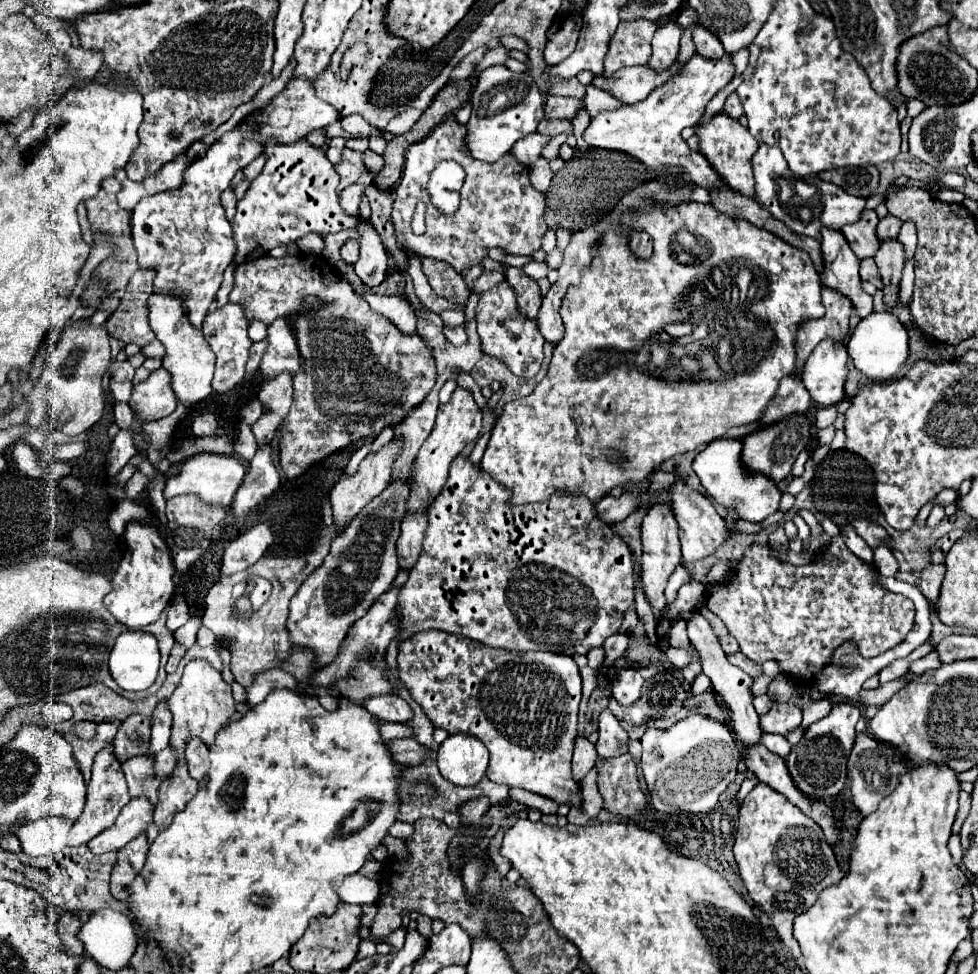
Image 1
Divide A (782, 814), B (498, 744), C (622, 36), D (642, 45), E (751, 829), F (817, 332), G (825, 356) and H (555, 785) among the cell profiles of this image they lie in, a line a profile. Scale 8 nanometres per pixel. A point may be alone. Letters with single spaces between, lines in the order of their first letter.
A E
B H
C D
F
G

